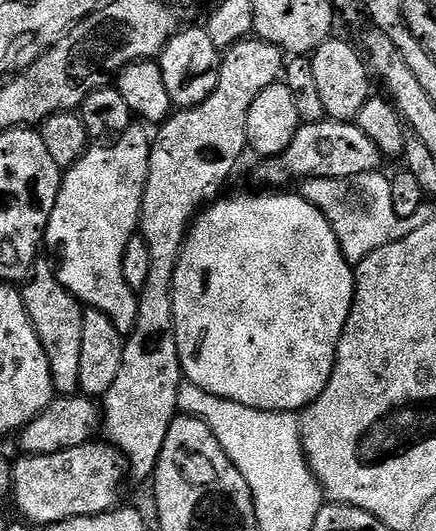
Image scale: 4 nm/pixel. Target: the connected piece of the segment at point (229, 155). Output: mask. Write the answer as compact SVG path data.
M258 37L243 39L240 43L226 48L219 64L217 89L213 89L213 93L209 93L209 97L205 97L201 105L185 107L171 113L156 130L159 132L154 132L149 157L149 177L143 190L138 229L145 245L149 245L149 277L143 290L138 292L137 321L123 345L121 370L113 380L113 389L101 396L102 434L106 442L119 452L130 478L132 475L135 479L150 480L154 476L157 461L161 457L161 445L165 445L169 425L179 411L177 389L185 380L177 353L171 290L179 254L182 253L183 243L187 240L187 232L191 230L192 222L200 210L220 198L219 190L226 185L227 178L242 161L243 154L248 154L249 109L253 106L253 101L257 101L257 93L261 93L261 89L269 89L269 85L280 82L284 70L285 56L278 47Z

